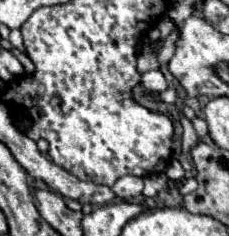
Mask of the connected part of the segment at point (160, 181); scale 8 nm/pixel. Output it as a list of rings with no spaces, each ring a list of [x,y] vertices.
[[[165,174],[145,176],[145,190],[143,190],[143,194],[145,194],[147,198],[157,196],[157,194],[165,188],[165,182],[167,182],[167,176],[165,176]]]

